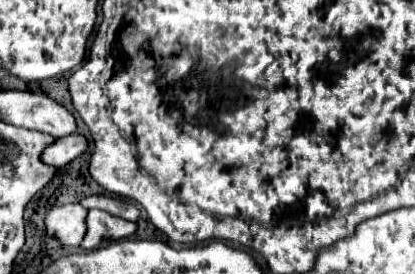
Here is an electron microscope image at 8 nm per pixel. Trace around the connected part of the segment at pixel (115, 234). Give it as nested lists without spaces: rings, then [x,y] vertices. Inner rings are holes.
[[[90,210],[86,224],[88,224],[88,232],[80,244],[84,250],[94,250],[104,240],[122,240],[136,232],[134,222],[116,218],[104,210]]]

